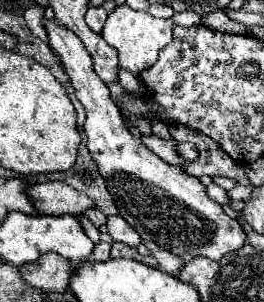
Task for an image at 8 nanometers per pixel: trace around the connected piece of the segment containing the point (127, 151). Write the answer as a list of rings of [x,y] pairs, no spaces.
[[[43,18],[43,26],[49,48],[59,58],[63,72],[69,76],[77,100],[85,106],[87,118],[83,132],[87,148],[115,200],[119,216],[125,218],[125,222],[131,224],[145,242],[151,240],[185,260],[195,256],[221,260],[227,252],[239,250],[245,244],[243,226],[229,218],[223,208],[207,196],[199,178],[189,176],[181,168],[169,166],[165,160],[157,158],[157,154],[153,154],[141,138],[135,138],[125,128],[121,110],[111,100],[105,82],[93,72],[93,60],[83,42],[55,20]]]

